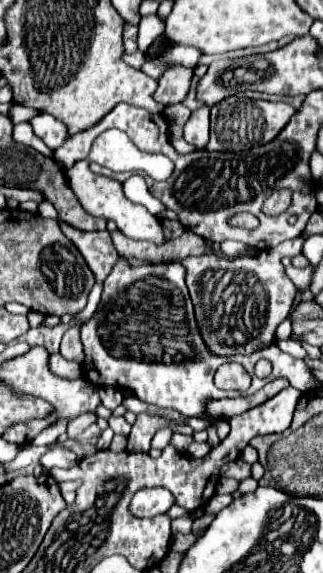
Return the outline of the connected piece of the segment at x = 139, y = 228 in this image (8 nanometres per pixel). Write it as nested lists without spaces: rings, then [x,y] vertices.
[[[78,161],[72,169],[66,171],[68,175],[68,183],[72,187],[72,191],[76,193],[78,201],[82,203],[82,207],[94,215],[94,217],[104,217],[104,219],[114,219],[118,229],[128,235],[130,239],[150,239],[158,245],[166,243],[164,239],[164,229],[162,229],[162,221],[158,217],[154,217],[152,213],[148,213],[146,207],[136,205],[132,201],[126,199],[124,191],[122,191],[122,183],[112,179],[112,177],[104,177],[104,175],[96,175],[90,171],[86,161]]]

